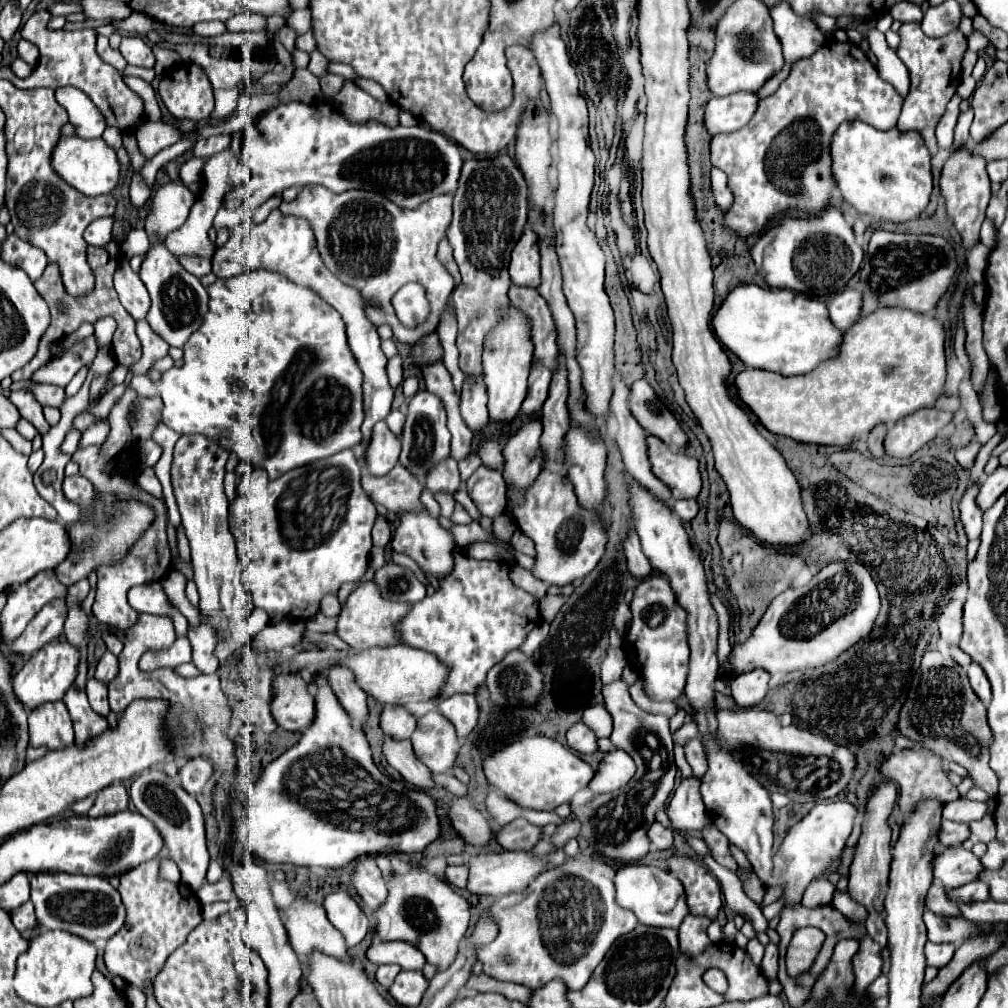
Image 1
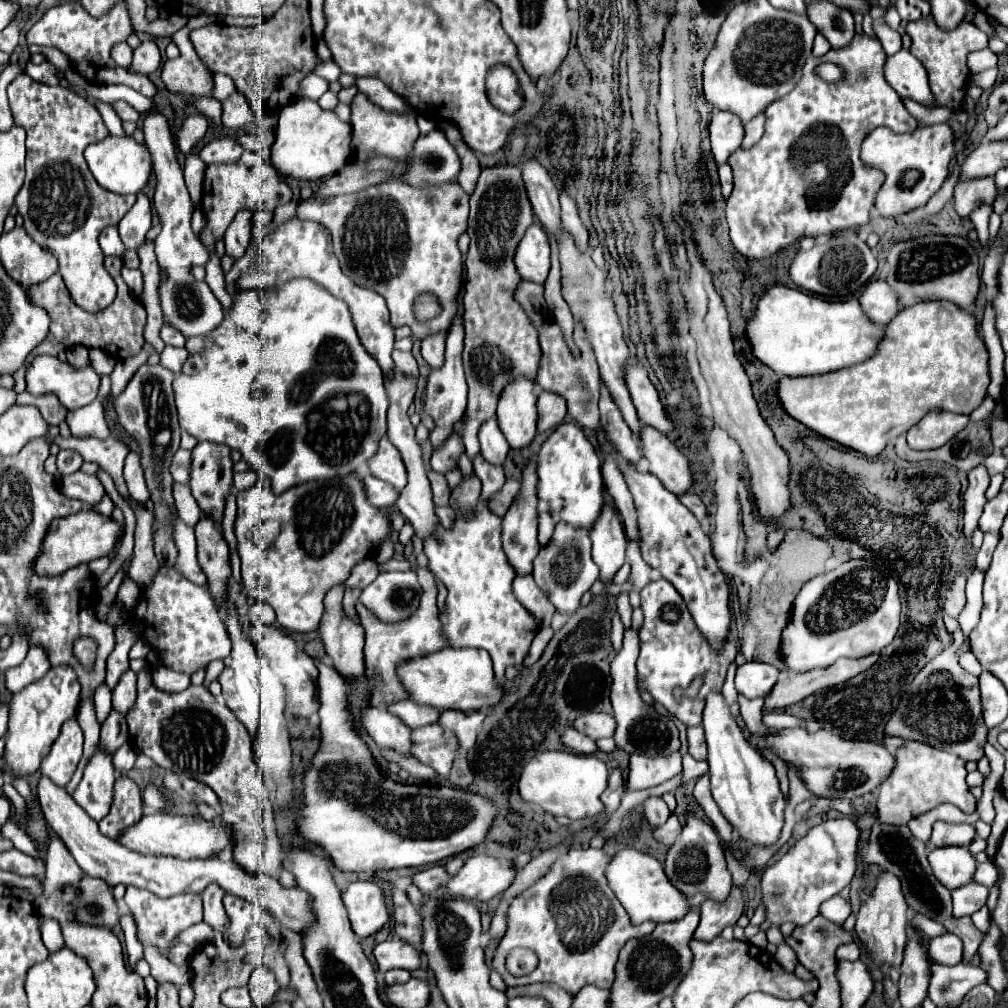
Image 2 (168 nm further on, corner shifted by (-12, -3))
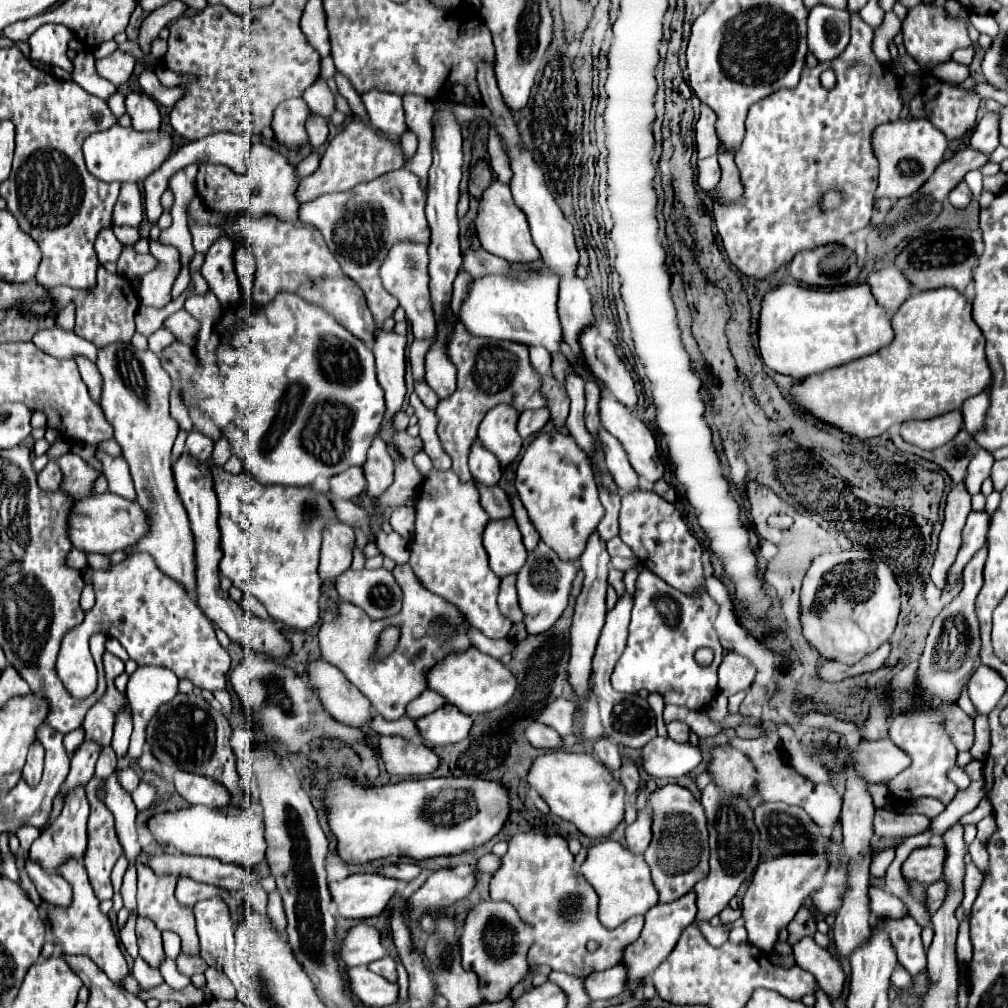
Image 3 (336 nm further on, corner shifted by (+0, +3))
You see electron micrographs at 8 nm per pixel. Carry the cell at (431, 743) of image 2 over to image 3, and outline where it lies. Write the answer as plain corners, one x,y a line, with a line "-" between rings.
381,736
379,738
379,756
381,756
387,772
393,776
425,776
425,774
431,774
439,766
439,758
431,748
427,748
423,744
415,744
411,740
403,740
401,736

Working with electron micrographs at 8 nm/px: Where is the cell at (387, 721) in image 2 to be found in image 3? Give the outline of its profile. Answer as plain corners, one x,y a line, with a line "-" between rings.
319,658
307,662
305,672
325,710
329,710
337,722
353,728
361,728
369,722
369,716
373,714
371,702
345,678
337,666

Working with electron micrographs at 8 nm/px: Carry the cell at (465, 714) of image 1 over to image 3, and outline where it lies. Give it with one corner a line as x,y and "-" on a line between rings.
445,704
443,708
415,720
415,726
419,728
421,736
433,746
445,746
465,740
469,736
471,724
471,716
463,714
453,704

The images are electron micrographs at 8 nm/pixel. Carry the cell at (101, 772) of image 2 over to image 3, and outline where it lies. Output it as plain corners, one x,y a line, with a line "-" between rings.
77,788
65,800
61,814
31,844
29,860
41,864
41,868
47,874
59,874
59,868
67,860
77,860
77,862
83,860
85,850
87,850
87,816
89,816
89,804
87,804
87,796
85,796
85,788

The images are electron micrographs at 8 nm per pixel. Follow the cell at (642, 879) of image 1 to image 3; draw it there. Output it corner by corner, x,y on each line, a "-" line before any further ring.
603,840
587,850
587,858
579,872
593,886
599,896
599,920
607,928
617,928
633,914
645,914
657,904
657,890
651,882
649,866
643,856
631,854
627,848
613,840

